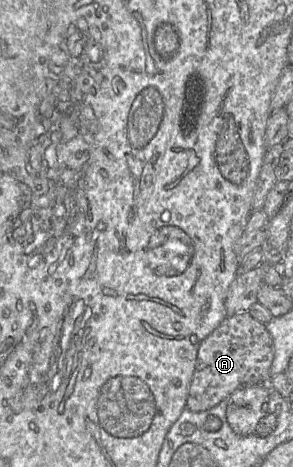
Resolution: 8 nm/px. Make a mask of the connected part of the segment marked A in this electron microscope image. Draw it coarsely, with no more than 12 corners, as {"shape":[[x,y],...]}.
{"shape":[[248,311],[200,345],[186,407],[268,385],[273,342]]}

